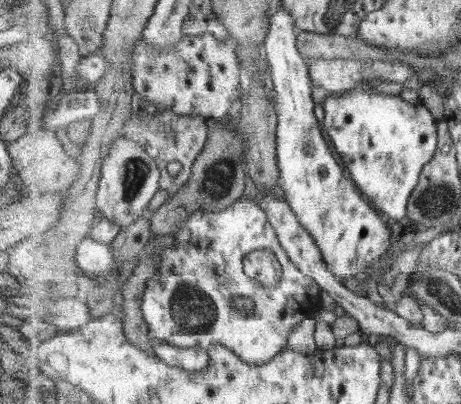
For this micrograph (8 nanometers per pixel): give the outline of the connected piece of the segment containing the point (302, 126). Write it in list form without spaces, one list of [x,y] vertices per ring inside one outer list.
[[[279,9],[271,17],[271,29],[265,40],[263,52],[271,66],[271,82],[276,92],[275,102],[277,102],[276,114],[278,115],[277,128],[277,157],[280,162],[281,179],[280,187],[283,197],[291,209],[295,211],[301,226],[309,231],[323,252],[323,259],[331,271],[339,280],[355,274],[369,273],[374,271],[388,253],[391,242],[391,230],[387,228],[383,220],[379,218],[379,211],[371,208],[363,200],[363,192],[350,176],[345,174],[345,170],[337,164],[337,158],[329,150],[327,140],[323,141],[323,132],[319,126],[319,120],[315,118],[315,102],[311,96],[311,76],[307,58],[301,54],[297,46],[298,29],[295,26],[295,17],[285,9]]]

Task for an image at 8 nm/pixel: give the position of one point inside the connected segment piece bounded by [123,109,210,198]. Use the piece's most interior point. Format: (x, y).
(175, 141)

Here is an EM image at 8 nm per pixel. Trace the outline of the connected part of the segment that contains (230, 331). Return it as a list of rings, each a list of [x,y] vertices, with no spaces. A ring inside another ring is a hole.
[[[239,200],[231,208],[220,211],[195,211],[172,233],[175,244],[163,250],[163,261],[159,271],[146,283],[144,289],[143,317],[149,323],[149,336],[152,341],[165,341],[183,347],[210,349],[217,343],[225,344],[247,364],[268,363],[275,356],[287,349],[289,334],[305,318],[312,318],[321,308],[319,294],[321,285],[308,274],[301,272],[299,266],[291,260],[280,244],[275,228],[268,219],[263,207],[252,200]],[[254,250],[271,251],[279,260],[282,277],[275,288],[265,288],[243,272],[243,258]],[[249,298],[255,302],[253,313],[239,311],[233,300]]]

